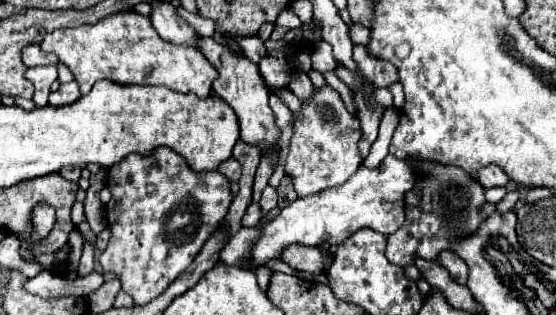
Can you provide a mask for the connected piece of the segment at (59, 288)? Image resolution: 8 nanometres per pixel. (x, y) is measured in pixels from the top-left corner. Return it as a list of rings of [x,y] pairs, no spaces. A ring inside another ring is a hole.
[[[43,270],[39,276],[29,278],[23,288],[31,294],[37,294],[41,298],[59,298],[59,296],[87,296],[93,290],[97,290],[103,284],[103,276],[99,272],[91,272],[85,278],[69,280],[63,274],[55,274],[49,270]]]

